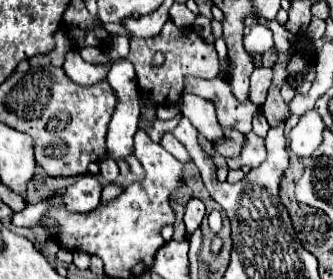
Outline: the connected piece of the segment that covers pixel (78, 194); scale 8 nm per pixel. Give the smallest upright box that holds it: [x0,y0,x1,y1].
[53,172,103,212]

